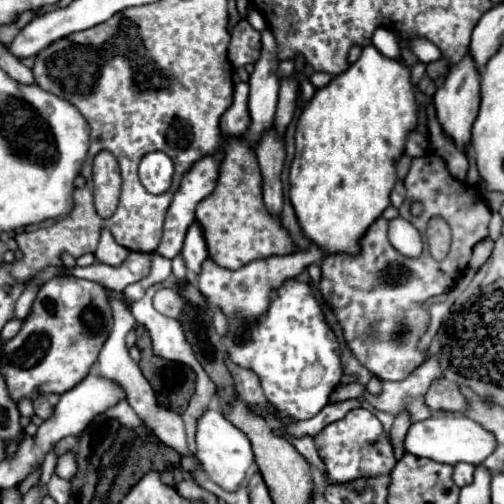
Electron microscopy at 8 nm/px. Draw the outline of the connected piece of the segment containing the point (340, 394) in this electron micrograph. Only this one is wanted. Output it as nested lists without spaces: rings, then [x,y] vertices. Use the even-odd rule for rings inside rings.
[[[351,382],[351,384],[339,384],[331,396],[329,396],[329,402],[343,402],[343,400],[351,400],[351,398],[359,398],[363,394],[363,386],[357,384],[357,382]]]

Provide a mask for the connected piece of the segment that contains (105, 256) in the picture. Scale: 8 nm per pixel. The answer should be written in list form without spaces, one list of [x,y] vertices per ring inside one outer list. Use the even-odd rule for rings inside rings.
[[[105,228],[101,232],[101,240],[99,240],[99,246],[95,250],[95,258],[103,264],[109,264],[109,266],[121,266],[125,262],[127,254],[129,254],[129,250],[119,246],[115,242],[115,238],[111,236],[111,232]]]

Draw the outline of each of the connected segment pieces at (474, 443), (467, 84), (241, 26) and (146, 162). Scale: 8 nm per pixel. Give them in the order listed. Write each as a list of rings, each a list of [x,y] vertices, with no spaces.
[[[441,414],[427,418],[423,422],[417,422],[409,428],[405,436],[405,450],[415,456],[431,458],[435,462],[443,464],[459,464],[459,462],[469,462],[469,464],[481,464],[489,454],[493,454],[497,448],[495,434],[485,430],[479,422],[461,416],[461,414]]]
[[[465,54],[461,62],[457,62],[457,64],[453,64],[449,68],[449,74],[447,74],[443,86],[433,96],[439,124],[443,126],[443,130],[447,134],[453,136],[453,140],[455,140],[455,144],[459,148],[469,144],[469,140],[471,140],[471,126],[473,126],[473,122],[477,118],[477,112],[479,112],[479,100],[481,100],[479,76],[481,76],[481,72],[475,66],[475,60],[471,58],[471,54]]]
[[[241,20],[233,32],[228,48],[228,58],[233,67],[254,64],[261,54],[261,34],[247,22]]]
[[[151,152],[141,160],[139,166],[139,178],[141,184],[151,192],[151,194],[163,194],[171,186],[173,178],[173,162],[167,154],[163,152]]]

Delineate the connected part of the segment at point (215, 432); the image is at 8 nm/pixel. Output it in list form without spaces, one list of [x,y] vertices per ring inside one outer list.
[[[213,408],[205,410],[197,422],[197,458],[207,476],[227,492],[235,492],[245,482],[245,476],[253,466],[253,450],[249,438],[237,426],[233,426],[221,410]]]

